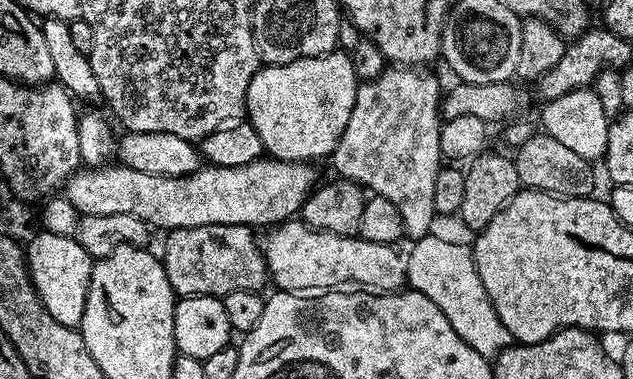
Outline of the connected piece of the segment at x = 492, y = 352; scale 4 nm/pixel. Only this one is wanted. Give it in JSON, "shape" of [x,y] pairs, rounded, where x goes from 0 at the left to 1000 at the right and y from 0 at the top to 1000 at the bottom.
{"shape":[[[678,615],[673,625],[656,633],[649,644],[651,665],[643,665],[645,699],[643,755],[649,765],[667,773],[705,826],[705,847],[717,858],[717,879],[742,910],[755,931],[768,942],[782,942],[798,916],[810,913],[809,884],[793,858],[768,763],[761,752],[761,731],[755,731],[755,710],[749,699],[746,654],[736,639],[719,641],[714,631],[700,631],[690,615]]]}

